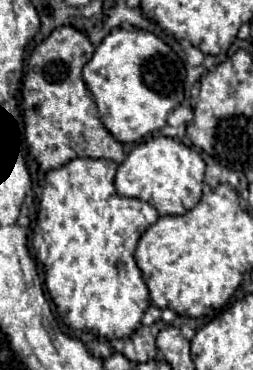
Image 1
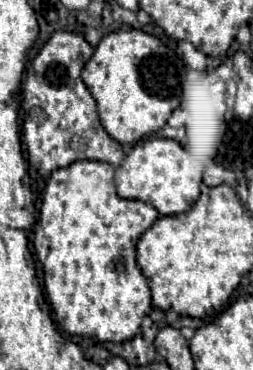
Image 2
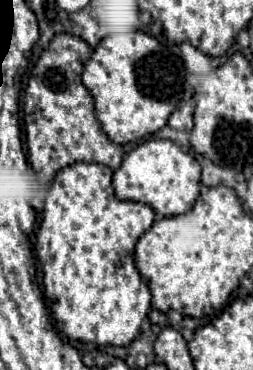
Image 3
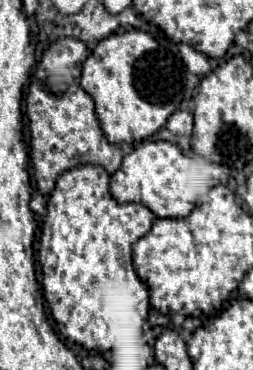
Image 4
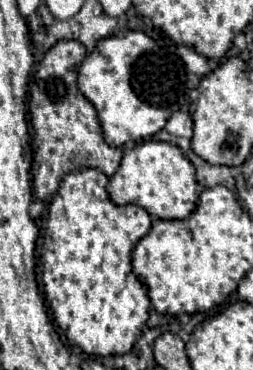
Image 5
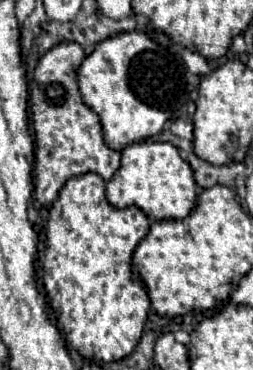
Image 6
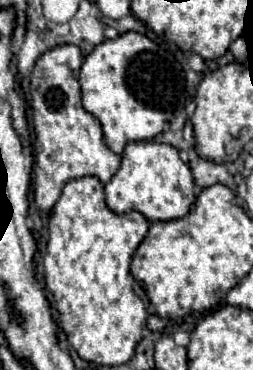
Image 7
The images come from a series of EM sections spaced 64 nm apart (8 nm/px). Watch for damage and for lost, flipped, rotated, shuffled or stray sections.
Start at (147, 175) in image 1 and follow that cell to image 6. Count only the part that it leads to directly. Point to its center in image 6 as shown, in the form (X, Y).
(153, 176)

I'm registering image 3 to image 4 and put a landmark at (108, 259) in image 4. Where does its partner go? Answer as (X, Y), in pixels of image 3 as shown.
(108, 259)

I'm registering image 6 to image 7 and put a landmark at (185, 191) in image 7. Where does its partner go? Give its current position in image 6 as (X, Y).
(185, 191)

